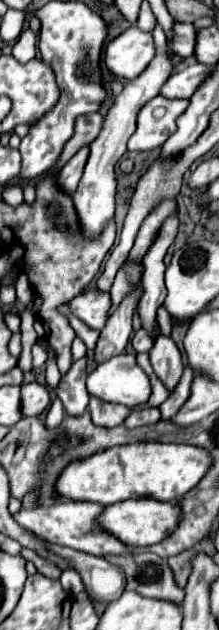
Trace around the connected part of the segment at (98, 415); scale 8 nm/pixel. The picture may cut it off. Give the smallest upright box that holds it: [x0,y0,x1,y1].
[89,398,129,428]

